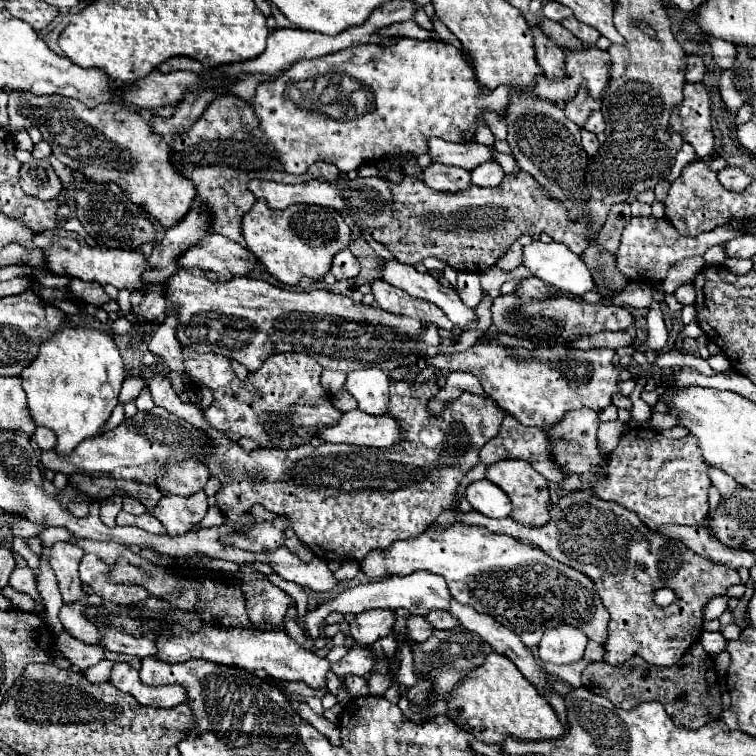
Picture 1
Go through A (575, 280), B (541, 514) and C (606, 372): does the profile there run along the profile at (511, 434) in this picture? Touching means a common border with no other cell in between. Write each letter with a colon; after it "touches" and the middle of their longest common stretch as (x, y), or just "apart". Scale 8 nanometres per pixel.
A: apart
B: touches (524, 461)
C: touches (522, 423)

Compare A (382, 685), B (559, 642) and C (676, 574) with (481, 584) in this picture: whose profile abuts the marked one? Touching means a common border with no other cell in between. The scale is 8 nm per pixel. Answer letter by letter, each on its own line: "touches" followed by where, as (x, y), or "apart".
A: apart
B: touches (567, 624)
C: touches (554, 559)

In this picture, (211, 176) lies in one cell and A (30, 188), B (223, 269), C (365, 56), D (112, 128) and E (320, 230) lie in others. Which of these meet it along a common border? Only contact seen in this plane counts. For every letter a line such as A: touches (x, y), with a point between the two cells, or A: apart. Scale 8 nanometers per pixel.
A: apart
B: touches (227, 237)
C: touches (277, 152)
D: touches (183, 175)
E: touches (241, 221)

